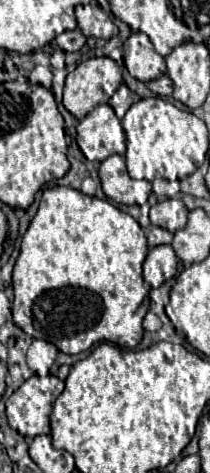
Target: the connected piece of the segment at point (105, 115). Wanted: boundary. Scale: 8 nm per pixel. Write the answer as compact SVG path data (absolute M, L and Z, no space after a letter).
M110 105L94 107L78 123L76 141L88 161L104 161L110 155L126 153L124 129Z

